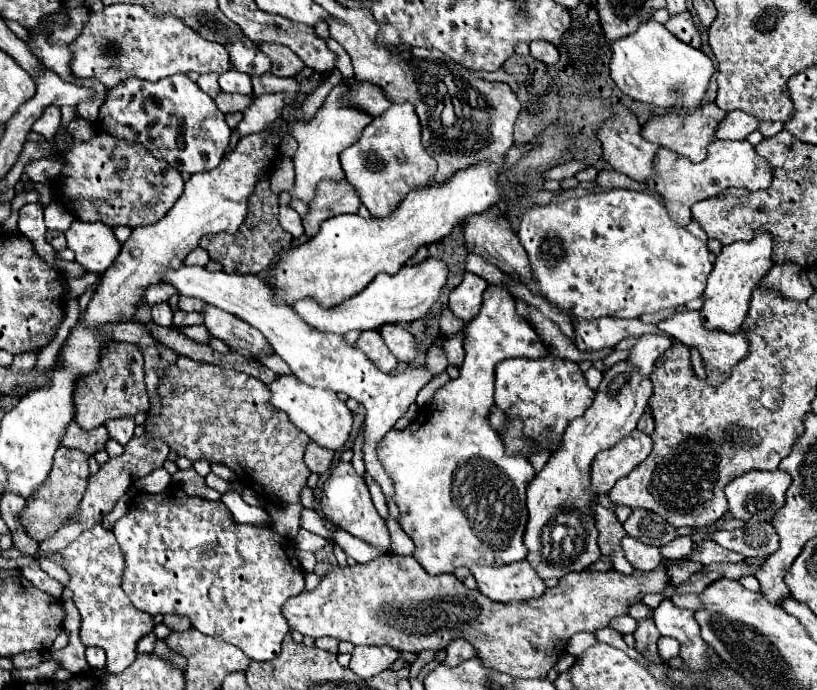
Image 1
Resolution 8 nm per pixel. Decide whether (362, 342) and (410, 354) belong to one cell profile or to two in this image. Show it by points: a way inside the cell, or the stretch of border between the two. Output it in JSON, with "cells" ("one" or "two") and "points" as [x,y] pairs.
{"cells":"two","points":[[378,330],[384,344],[398,359],[399,363]]}

